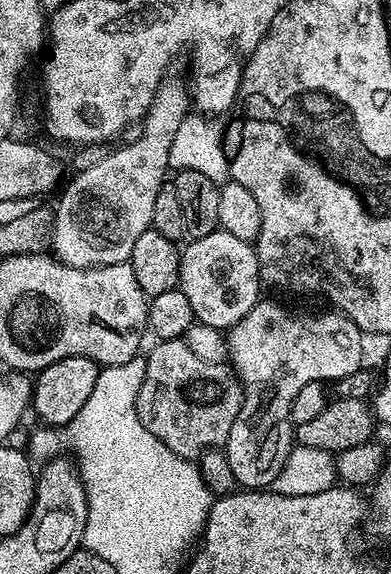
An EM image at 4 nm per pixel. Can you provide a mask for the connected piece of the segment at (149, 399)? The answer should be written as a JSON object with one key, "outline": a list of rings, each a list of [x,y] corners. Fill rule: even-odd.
{"outline":[[[186,339],[160,340],[154,346],[156,348],[145,356],[145,378],[135,399],[135,413],[141,418],[149,434],[165,442],[165,446],[169,446],[173,454],[183,460],[198,461],[198,456],[209,451],[214,444],[226,445],[229,430],[233,430],[233,422],[237,422],[237,414],[243,409],[243,383],[226,363],[214,364],[197,358],[197,354],[193,354],[193,350],[187,345]]]}

